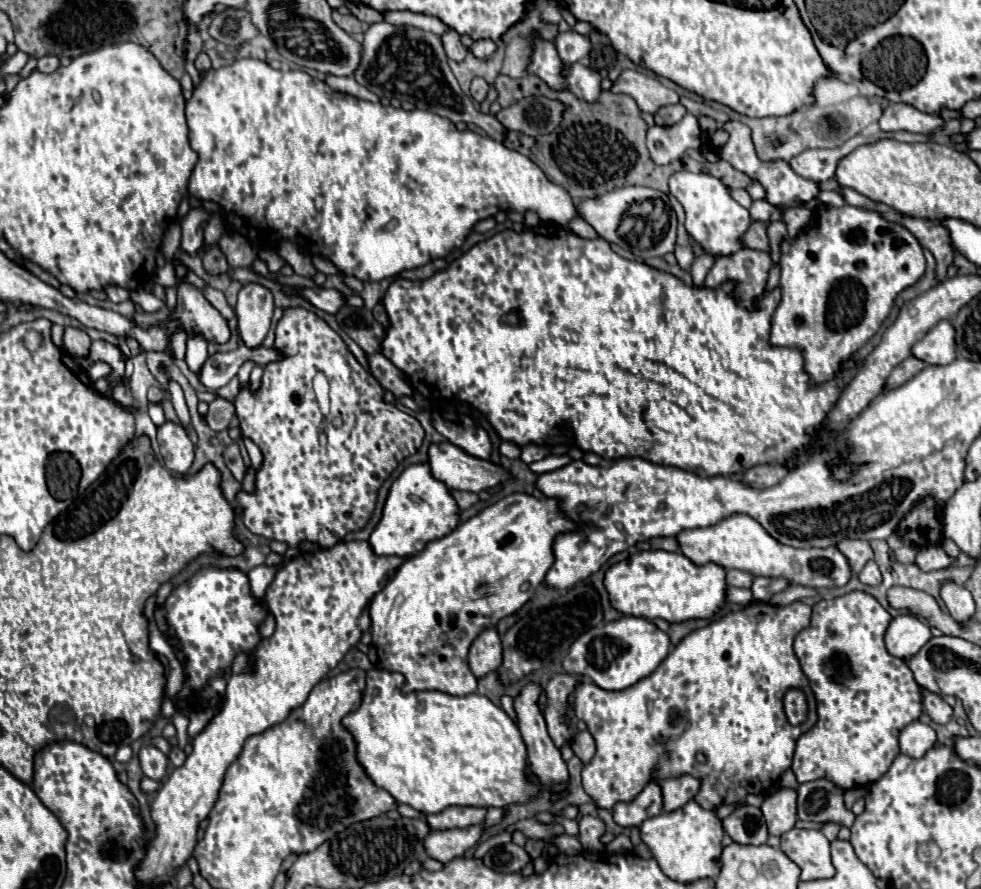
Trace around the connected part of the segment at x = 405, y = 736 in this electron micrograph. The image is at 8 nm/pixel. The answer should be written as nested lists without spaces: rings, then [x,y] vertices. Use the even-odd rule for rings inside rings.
[[[370,669],[360,707],[344,717],[344,727],[356,737],[356,759],[364,765],[376,787],[388,791],[398,803],[406,803],[422,813],[440,813],[450,805],[508,807],[512,803],[526,803],[540,789],[536,777],[530,783],[524,777],[528,761],[518,727],[488,697],[478,693],[452,697],[442,691],[404,693],[402,687],[402,673]]]

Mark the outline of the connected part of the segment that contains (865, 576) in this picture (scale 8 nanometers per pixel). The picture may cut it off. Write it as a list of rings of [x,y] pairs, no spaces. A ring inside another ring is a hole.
[[[868,561],[858,577],[866,585],[880,585],[880,569],[878,569],[878,565],[874,561]]]

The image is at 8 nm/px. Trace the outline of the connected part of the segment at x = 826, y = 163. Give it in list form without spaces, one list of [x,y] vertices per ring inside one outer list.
[[[856,137],[856,139],[852,139],[850,143],[842,145],[840,149],[808,149],[808,151],[800,153],[798,157],[794,157],[794,159],[790,161],[790,167],[792,167],[800,177],[804,177],[804,179],[810,179],[810,181],[816,181],[816,183],[828,181],[828,179],[832,179],[834,173],[836,173],[836,163],[838,163],[838,159],[840,159],[842,155],[850,153],[856,143],[860,145],[860,141],[864,143],[866,139],[864,139],[864,137]]]

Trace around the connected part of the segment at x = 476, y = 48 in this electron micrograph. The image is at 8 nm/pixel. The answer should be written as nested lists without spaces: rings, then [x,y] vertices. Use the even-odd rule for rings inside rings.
[[[482,39],[482,41],[476,41],[470,49],[472,49],[472,53],[474,53],[476,57],[486,57],[486,55],[490,55],[490,53],[496,49],[496,45],[494,45],[494,41],[490,41],[490,39]]]

